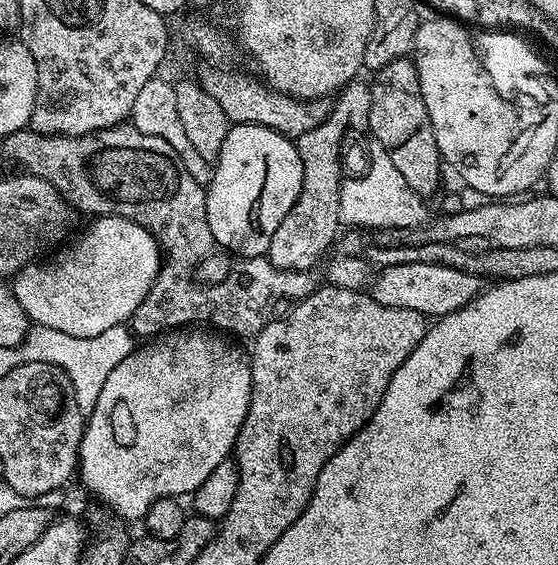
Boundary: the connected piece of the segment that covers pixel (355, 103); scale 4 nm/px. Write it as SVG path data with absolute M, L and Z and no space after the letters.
M356 78L351 83L343 85L337 96L339 101L330 105L327 117L317 126L313 126L313 130L309 130L297 138L301 170L303 171L301 194L293 206L293 210L289 210L289 214L285 214L285 218L281 218L281 222L277 226L277 234L273 234L273 242L269 242L269 250L266 257L273 266L285 268L293 272L306 272L314 269L313 266L318 262L319 255L334 242L335 235L338 234L339 228L341 229L339 195L341 194L345 173L343 173L343 164L339 161L339 151L343 148L343 135L346 134L347 127L358 116L359 119L366 117L371 105L370 87L366 83L362 84L361 81L362 79Z

